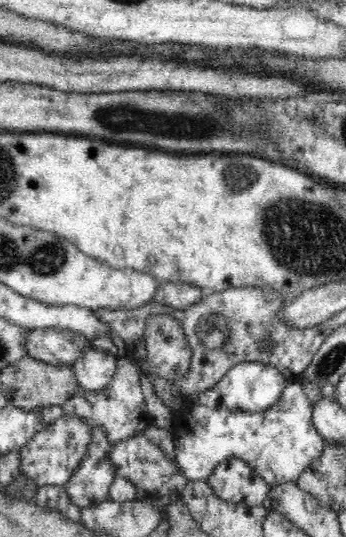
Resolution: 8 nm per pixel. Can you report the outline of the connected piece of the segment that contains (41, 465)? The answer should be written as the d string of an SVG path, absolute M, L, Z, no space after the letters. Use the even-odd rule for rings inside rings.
M62 415L53 424L37 432L29 442L26 442L18 451L20 454L20 470L37 486L49 484L65 484L75 469L79 466L87 445L92 441L93 427L76 416Z

